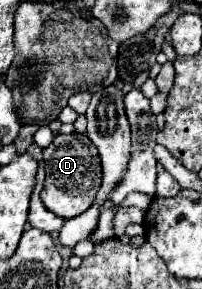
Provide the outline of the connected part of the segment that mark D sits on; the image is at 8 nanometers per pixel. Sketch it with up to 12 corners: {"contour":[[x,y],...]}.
{"contour":[[86,134],[44,148],[44,206],[74,218],[94,204],[100,156]]}

